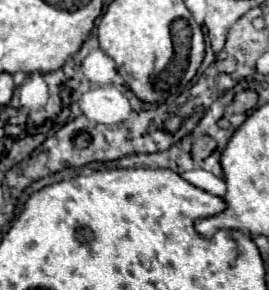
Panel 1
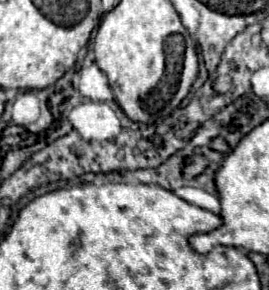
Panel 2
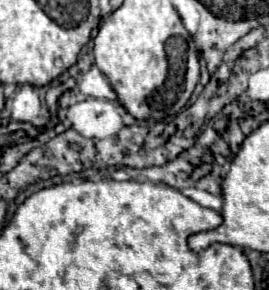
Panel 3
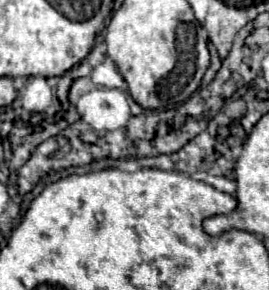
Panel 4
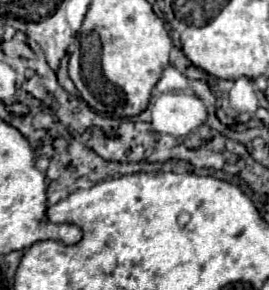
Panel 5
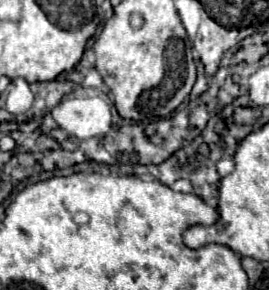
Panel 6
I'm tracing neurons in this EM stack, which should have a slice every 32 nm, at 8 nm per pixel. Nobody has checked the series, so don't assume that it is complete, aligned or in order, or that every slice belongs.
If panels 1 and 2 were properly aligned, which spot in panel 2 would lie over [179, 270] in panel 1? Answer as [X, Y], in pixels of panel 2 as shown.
[172, 288]

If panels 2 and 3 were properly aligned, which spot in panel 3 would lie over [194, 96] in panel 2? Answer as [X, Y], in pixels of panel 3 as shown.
[199, 95]

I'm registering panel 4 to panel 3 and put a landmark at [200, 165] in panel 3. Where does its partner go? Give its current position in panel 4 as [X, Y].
[211, 149]

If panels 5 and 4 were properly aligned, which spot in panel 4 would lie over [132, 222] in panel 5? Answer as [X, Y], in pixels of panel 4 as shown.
[153, 216]

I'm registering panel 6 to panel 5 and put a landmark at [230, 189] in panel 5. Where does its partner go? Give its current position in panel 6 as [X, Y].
[33, 191]

